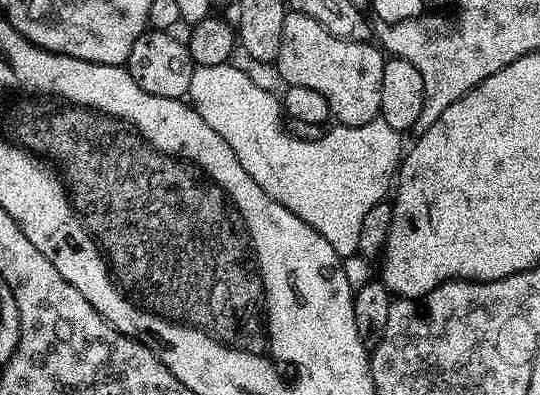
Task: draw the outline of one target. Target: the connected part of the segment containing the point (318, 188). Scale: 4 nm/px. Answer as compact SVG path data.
M229 62L214 66L198 66L191 76L191 88L187 95L194 110L207 120L207 125L214 132L219 132L223 140L227 140L227 148L235 152L235 160L243 164L247 176L271 196L287 212L295 212L303 224L311 224L331 248L335 248L337 257L348 260L358 253L359 232L362 231L363 216L375 204L386 201L388 192L395 182L395 175L403 161L402 135L391 124L387 124L380 116L371 119L367 124L358 126L334 125L334 130L326 129L321 137L302 142L292 132L281 134L281 118L283 106L265 86L260 86L249 74L244 74L239 67Z

